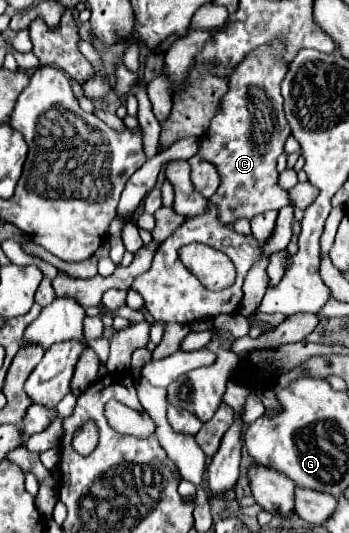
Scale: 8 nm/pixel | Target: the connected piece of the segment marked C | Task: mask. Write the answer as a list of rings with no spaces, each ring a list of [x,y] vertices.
[[[275,40],[257,48],[253,56],[245,56],[229,78],[229,92],[221,100],[219,114],[211,120],[209,132],[201,138],[199,156],[213,162],[221,172],[221,188],[211,196],[211,202],[221,212],[225,224],[231,224],[235,218],[251,220],[265,210],[279,210],[291,204],[289,192],[281,190],[277,184],[275,170],[277,158],[283,154],[283,144],[291,134],[279,90],[287,72],[281,50],[285,50],[285,46]]]

